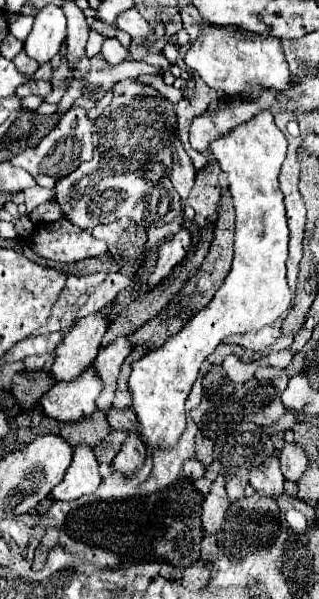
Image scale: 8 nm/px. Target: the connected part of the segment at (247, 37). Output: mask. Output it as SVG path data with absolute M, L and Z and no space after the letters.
M202 24L200 36L194 40L194 44L188 48L184 62L190 72L198 72L198 76L212 88L222 90L226 96L238 96L244 92L250 92L252 98L258 96L258 88L270 88L270 90L286 90L290 84L290 70L284 60L284 50L282 50L282 40L272 38L272 36L260 36L260 34L248 34L244 30L228 30L224 26L216 24Z

